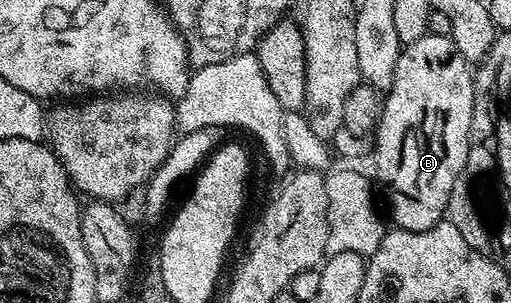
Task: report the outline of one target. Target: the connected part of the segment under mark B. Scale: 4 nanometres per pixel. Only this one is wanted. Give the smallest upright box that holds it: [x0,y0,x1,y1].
[372,34,476,232]

